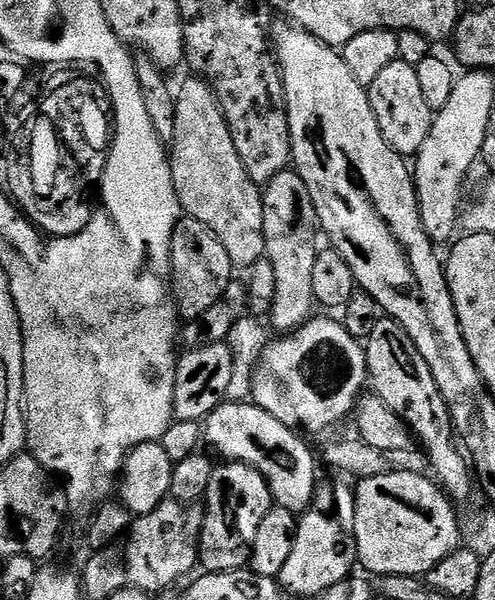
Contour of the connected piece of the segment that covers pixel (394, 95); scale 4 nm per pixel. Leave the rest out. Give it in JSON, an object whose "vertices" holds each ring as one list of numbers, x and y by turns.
{"vertices":[[395,61,378,75,372,85,367,86,370,107,374,111,374,119,378,119,378,131,382,131,382,139,395,153,405,159,415,158,416,152,426,143,426,135,430,135,430,127,434,120,434,110,426,104,418,83,418,71,415,65,405,61]]}

